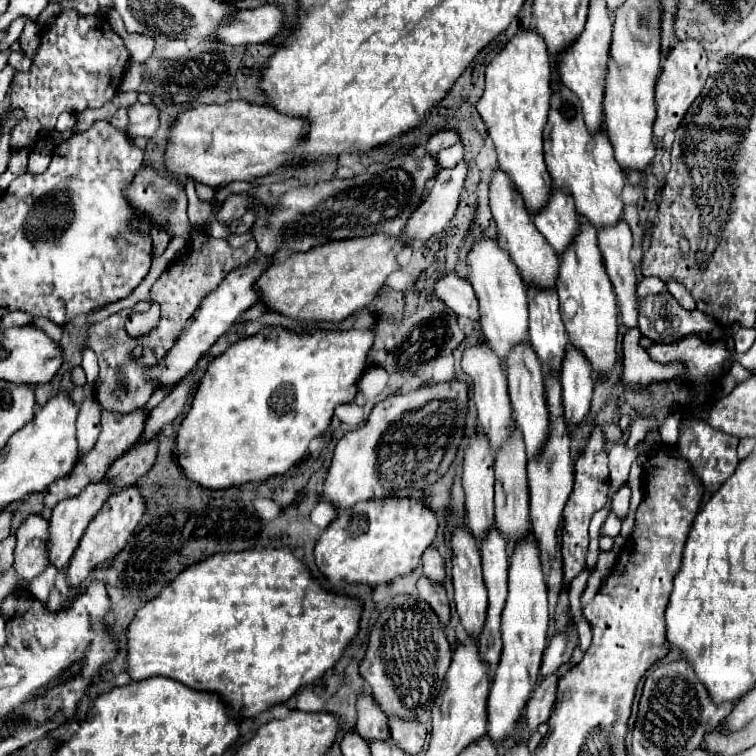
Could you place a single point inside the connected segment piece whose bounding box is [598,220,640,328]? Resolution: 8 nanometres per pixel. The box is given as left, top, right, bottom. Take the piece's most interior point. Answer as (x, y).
(615, 243)

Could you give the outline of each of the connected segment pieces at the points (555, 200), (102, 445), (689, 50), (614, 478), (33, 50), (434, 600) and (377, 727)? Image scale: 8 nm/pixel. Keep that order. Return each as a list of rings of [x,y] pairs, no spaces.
[[[554,188],[550,202],[534,216],[534,224],[542,232],[546,242],[556,250],[556,254],[562,256],[578,236],[580,224],[570,194]]]
[[[140,408],[140,410],[134,410],[130,412],[128,416],[126,414],[116,414],[116,412],[108,412],[108,410],[102,410],[102,430],[100,430],[100,436],[98,436],[98,442],[96,446],[82,458],[78,458],[72,474],[68,480],[62,480],[58,478],[58,482],[52,482],[46,490],[46,498],[44,498],[44,504],[46,506],[56,506],[60,500],[68,498],[68,496],[76,496],[80,494],[90,482],[98,482],[104,478],[106,470],[112,466],[112,462],[122,454],[126,452],[140,436],[142,436],[142,430],[144,430],[144,424],[146,424],[146,418],[148,418],[148,410],[146,408]]]
[[[680,40],[674,50],[668,54],[666,62],[662,64],[662,74],[658,78],[658,86],[656,86],[656,122],[654,122],[654,136],[658,140],[662,140],[662,136],[668,130],[676,130],[684,118],[684,114],[688,112],[688,108],[692,106],[692,102],[700,96],[704,84],[708,78],[708,56],[706,50],[702,46],[700,40]]]
[[[624,442],[620,444],[614,444],[608,452],[608,458],[610,458],[610,500],[614,496],[614,492],[628,480],[632,462],[634,462],[637,455],[637,446],[634,448],[628,448]]]
[[[28,21],[19,37],[21,50],[33,59],[37,54],[40,45],[40,33],[38,25],[33,21]]]
[[[424,576],[418,580],[418,596],[420,600],[428,602],[428,606],[432,606],[432,610],[438,614],[442,626],[448,626],[450,622],[450,606],[448,606],[448,598],[442,586],[432,584],[430,580],[426,580]]]
[[[364,692],[358,698],[358,726],[356,732],[366,740],[366,742],[376,742],[376,740],[390,740],[390,728],[388,720],[374,702],[370,692]]]

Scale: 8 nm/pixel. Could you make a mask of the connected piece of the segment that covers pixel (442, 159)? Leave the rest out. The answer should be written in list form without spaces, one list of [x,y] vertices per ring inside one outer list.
[[[458,140],[454,146],[450,148],[444,148],[438,152],[438,166],[440,168],[450,168],[450,166],[456,166],[464,156],[464,144]]]

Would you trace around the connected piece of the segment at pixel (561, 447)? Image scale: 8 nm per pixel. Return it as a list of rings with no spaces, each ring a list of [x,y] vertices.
[[[546,376],[546,398],[550,406],[550,440],[542,456],[528,462],[528,488],[530,488],[530,520],[532,520],[532,534],[536,540],[536,546],[544,558],[544,562],[550,562],[550,558],[556,554],[556,530],[560,526],[564,504],[572,492],[574,474],[572,474],[572,462],[570,462],[570,434],[562,420],[562,388],[560,382]]]

